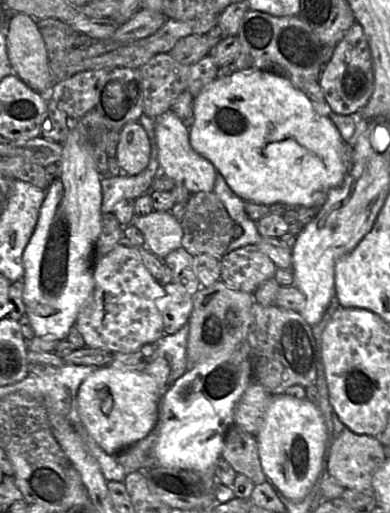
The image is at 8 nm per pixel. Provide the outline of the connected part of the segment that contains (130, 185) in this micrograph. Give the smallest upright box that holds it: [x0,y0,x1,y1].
[102,155,159,214]

